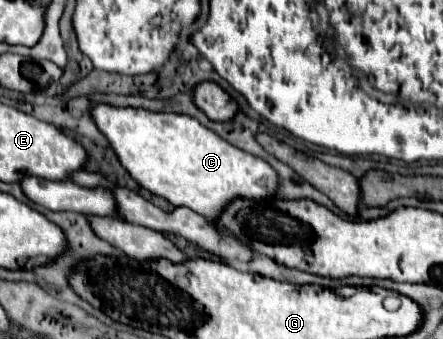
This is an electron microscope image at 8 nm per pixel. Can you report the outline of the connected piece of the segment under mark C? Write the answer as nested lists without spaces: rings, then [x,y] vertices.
[[[95,104],[91,114],[99,130],[107,134],[125,170],[143,188],[167,198],[173,206],[187,206],[207,220],[217,220],[235,198],[263,200],[277,196],[279,176],[271,164],[235,148],[187,114],[113,108],[107,104]]]

